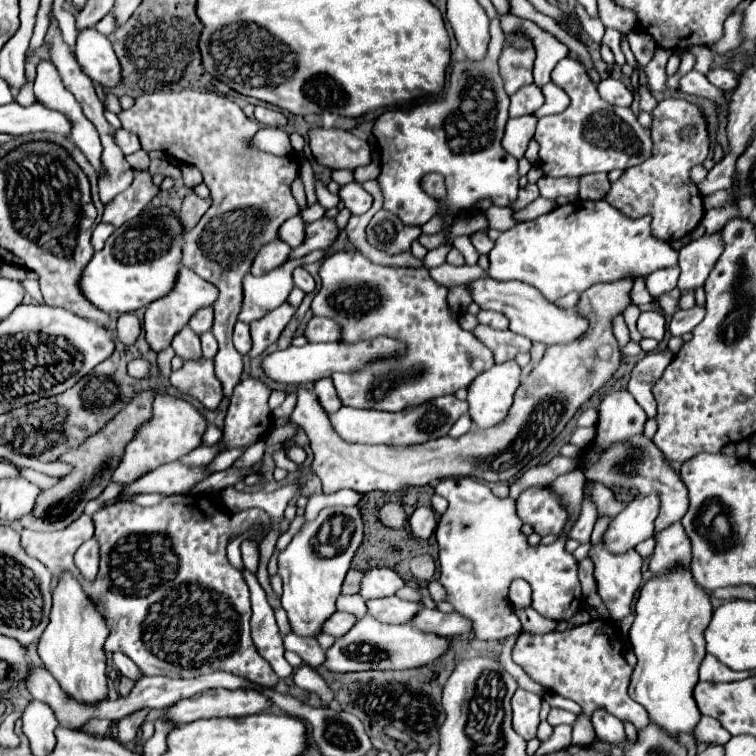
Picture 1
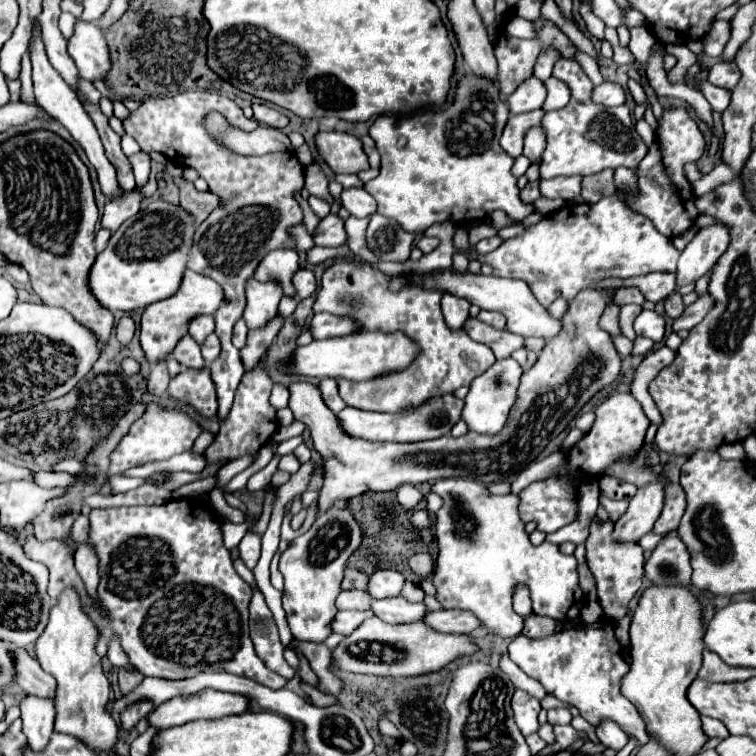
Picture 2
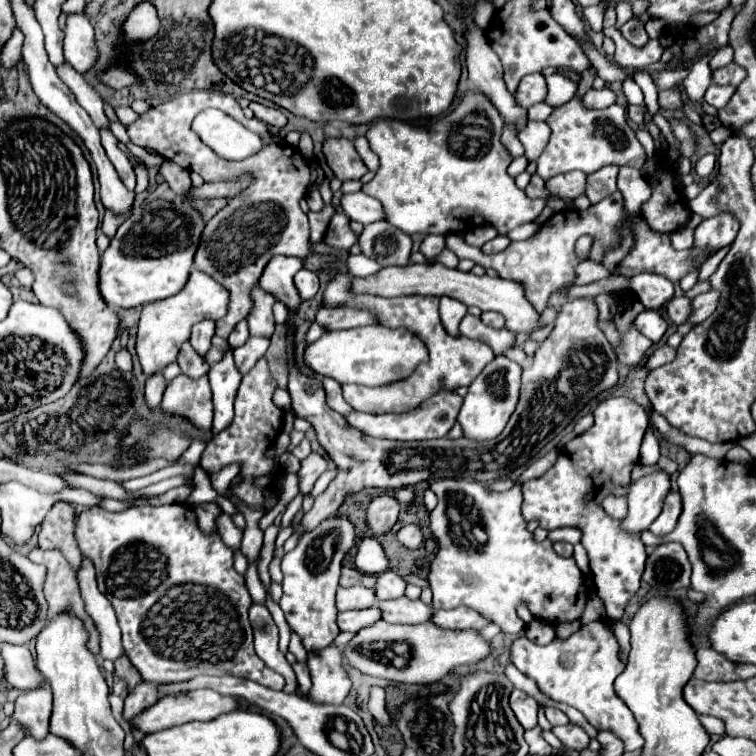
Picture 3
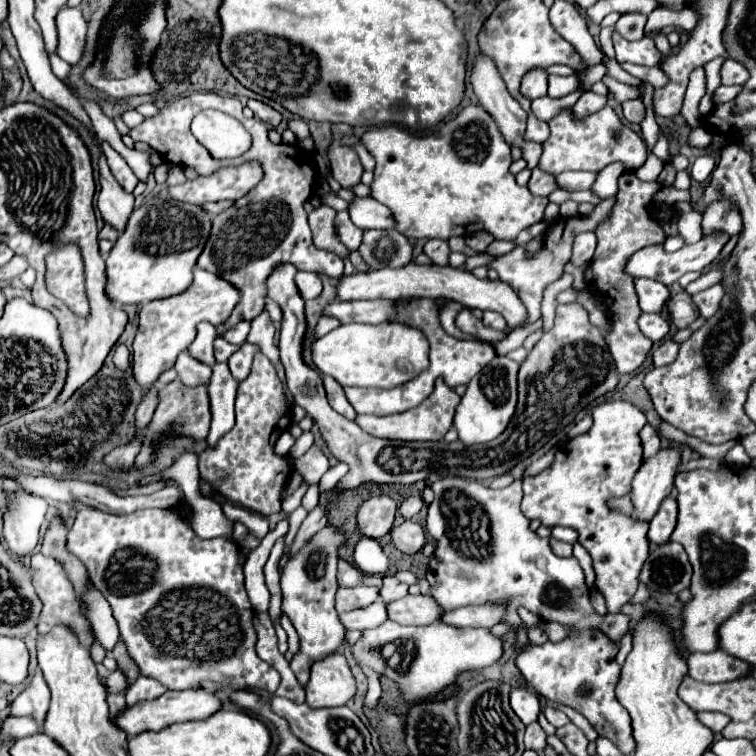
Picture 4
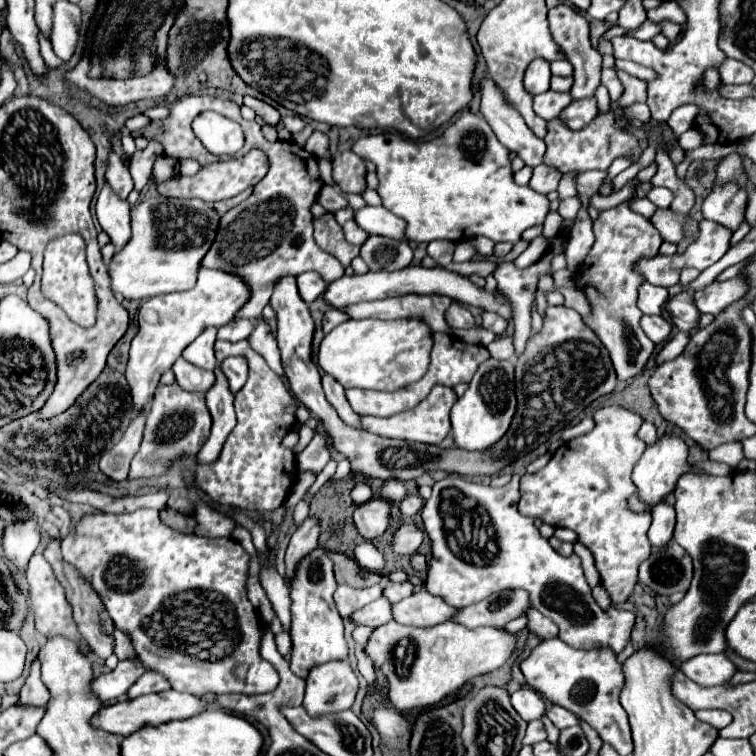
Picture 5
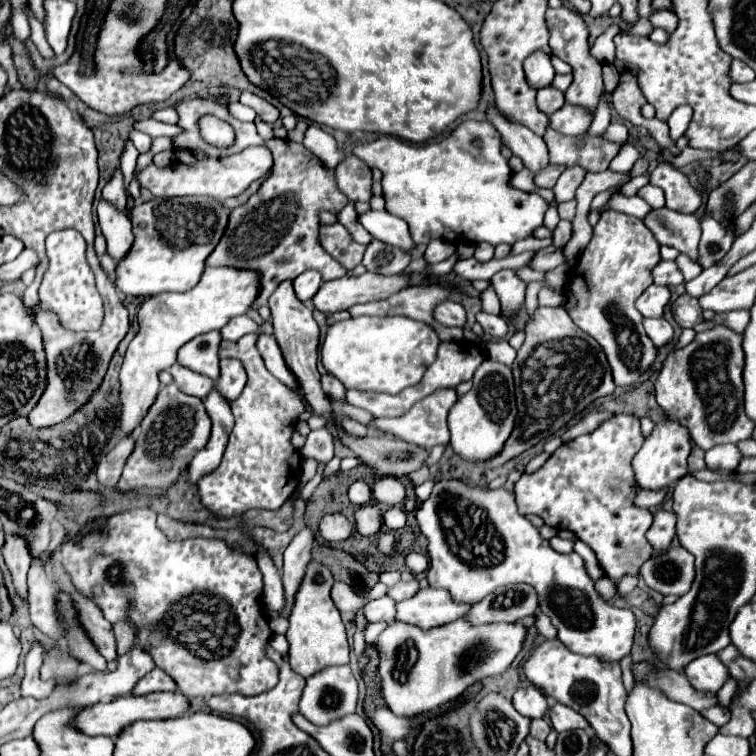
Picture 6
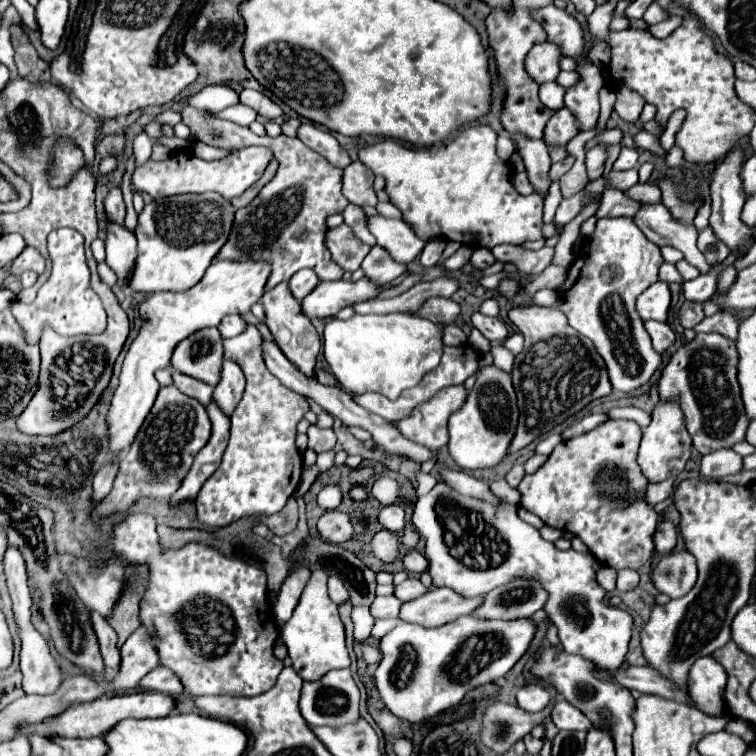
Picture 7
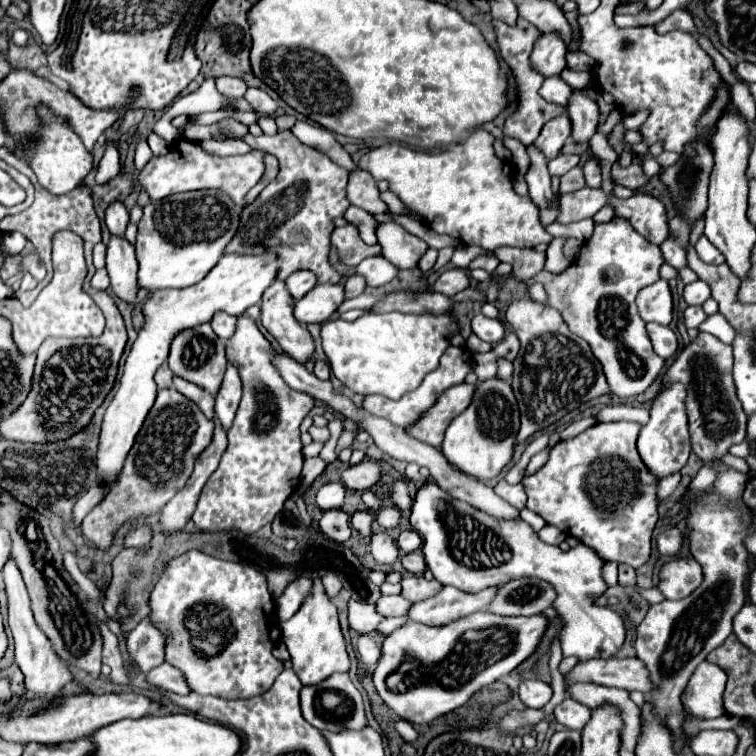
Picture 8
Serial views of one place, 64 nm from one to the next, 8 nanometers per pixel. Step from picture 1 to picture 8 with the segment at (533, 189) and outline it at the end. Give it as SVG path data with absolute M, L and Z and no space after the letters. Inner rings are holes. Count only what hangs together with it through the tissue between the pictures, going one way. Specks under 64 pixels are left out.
M560 154L558 158L548 162L548 170L552 176L562 176L566 174L570 168L574 168L580 162L578 154Z

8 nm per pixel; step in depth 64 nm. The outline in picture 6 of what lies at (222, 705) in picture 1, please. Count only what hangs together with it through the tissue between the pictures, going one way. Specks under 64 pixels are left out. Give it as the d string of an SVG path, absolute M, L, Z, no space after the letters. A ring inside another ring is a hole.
M152 692L152 694L144 694L144 696L122 696L112 702L88 706L88 708L84 708L84 712L80 712L80 716L76 716L74 726L82 732L88 732L88 736L104 734L104 736L116 738L124 728L128 728L130 724L134 724L138 720L166 720L166 718L176 718L186 712L190 712L190 700L184 694Z

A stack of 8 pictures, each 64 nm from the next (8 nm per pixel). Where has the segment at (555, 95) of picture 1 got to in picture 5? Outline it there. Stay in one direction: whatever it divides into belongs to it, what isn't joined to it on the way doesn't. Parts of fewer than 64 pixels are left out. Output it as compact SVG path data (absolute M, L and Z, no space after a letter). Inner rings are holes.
M552 76L552 80L550 80L550 90L554 90L554 92L570 92L570 88L572 88L572 76L570 76L570 78Z

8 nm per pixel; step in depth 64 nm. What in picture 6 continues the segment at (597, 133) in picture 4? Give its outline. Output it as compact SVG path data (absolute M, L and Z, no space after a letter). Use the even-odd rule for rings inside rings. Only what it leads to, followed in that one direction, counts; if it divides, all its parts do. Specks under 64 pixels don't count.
M550 126L546 128L544 142L548 146L550 164L557 164L572 168L582 166L586 172L602 172L608 168L610 160L620 152L622 144L606 140L602 134L590 136L580 134L578 138L564 136Z

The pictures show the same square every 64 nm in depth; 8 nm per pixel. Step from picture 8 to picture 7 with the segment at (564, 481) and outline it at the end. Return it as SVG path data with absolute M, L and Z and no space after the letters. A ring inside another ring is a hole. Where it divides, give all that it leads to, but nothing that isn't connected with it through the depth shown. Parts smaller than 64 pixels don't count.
M618 418L618 420L606 420L592 432L560 442L540 468L534 474L526 474L518 484L520 506L540 516L552 528L576 534L590 548L590 552L596 556L600 564L610 566L614 570L622 568L638 570L650 560L654 552L652 534L658 522L658 514L654 512L654 508L644 502L644 492L648 482L642 476L640 466L636 464L640 436L642 428L634 420Z

